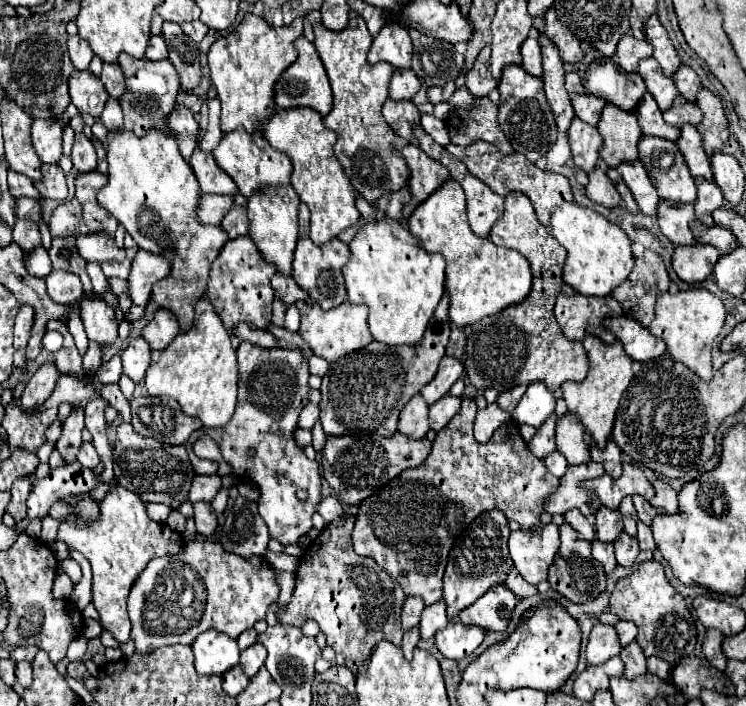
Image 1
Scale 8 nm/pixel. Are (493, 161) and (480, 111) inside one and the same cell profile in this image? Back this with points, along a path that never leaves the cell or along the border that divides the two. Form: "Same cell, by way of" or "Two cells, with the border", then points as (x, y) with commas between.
Two cells, with the border (450, 144), (468, 146), (474, 143), (474, 141), (482, 140), (495, 145), (506, 155), (513, 152)

